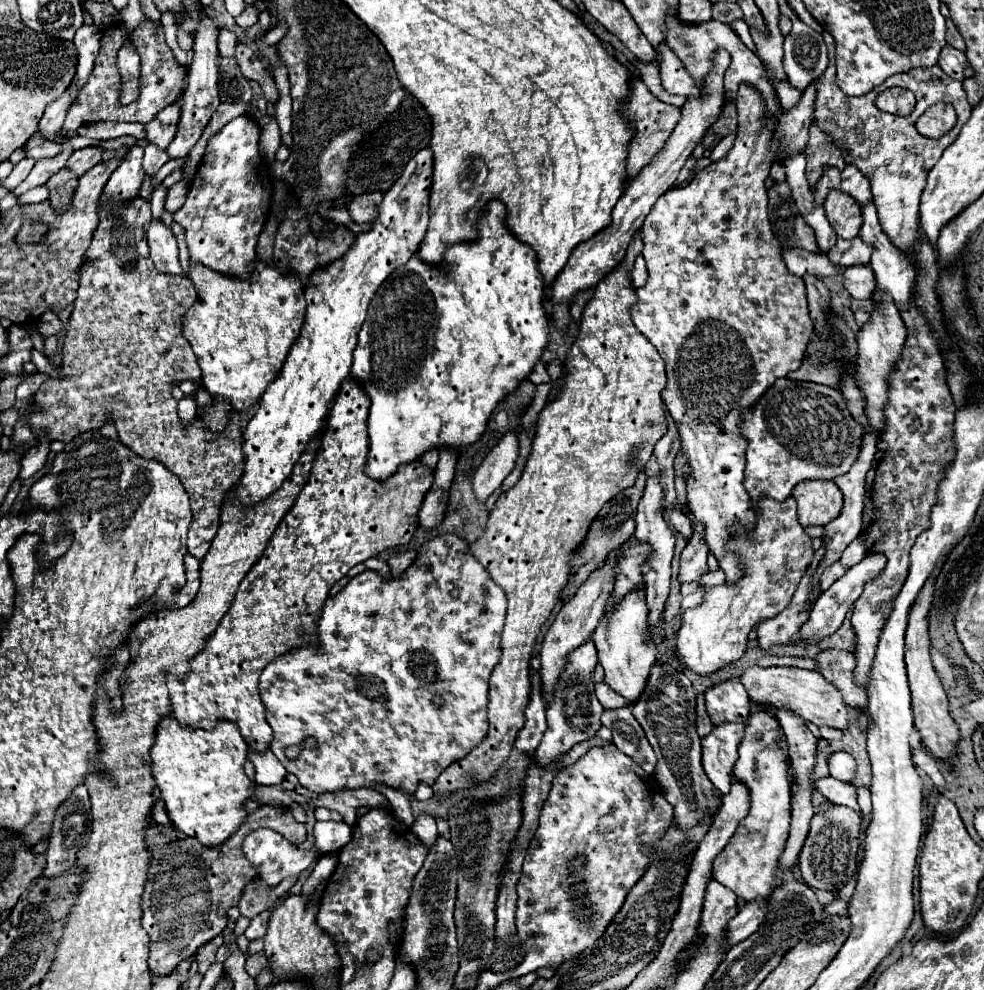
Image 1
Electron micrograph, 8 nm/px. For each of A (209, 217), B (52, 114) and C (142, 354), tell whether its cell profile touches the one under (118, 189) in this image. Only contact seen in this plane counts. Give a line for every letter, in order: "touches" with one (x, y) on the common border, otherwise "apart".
A: apart
B: apart
C: touches (131, 199)

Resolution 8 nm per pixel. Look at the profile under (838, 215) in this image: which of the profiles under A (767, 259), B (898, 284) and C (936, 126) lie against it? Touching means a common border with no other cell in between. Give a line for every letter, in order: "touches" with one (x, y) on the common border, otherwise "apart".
A: apart
B: touches (862, 220)
C: apart

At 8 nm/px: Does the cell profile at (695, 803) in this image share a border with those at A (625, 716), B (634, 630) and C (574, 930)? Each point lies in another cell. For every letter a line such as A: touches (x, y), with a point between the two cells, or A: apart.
A: touches (645, 736)
B: touches (644, 685)
C: touches (665, 797)

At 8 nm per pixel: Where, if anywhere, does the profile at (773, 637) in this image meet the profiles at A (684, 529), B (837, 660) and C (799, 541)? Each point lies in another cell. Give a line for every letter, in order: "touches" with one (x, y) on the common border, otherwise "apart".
A: apart
B: apart
C: touches (792, 596)

